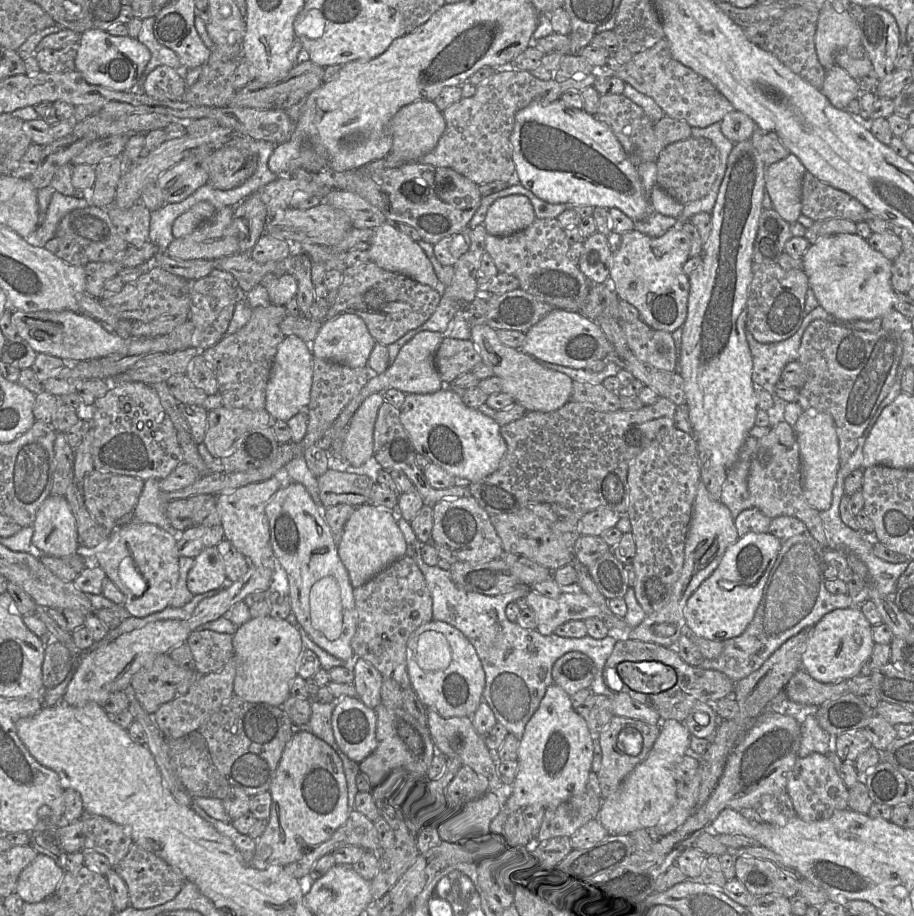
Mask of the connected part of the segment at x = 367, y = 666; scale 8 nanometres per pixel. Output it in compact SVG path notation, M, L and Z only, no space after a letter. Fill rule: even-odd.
M353 657L349 666L354 672L353 684L357 696L367 707L375 709L381 703L383 676L370 662Z

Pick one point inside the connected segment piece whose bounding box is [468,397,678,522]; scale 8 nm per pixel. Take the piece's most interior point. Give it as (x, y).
(577, 457)

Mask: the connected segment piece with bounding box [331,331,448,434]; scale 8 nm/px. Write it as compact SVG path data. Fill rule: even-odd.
M422 331L416 334L400 349L395 361L389 365L384 373L371 373L371 378L368 383L341 411L331 427L334 427L336 430L345 430L346 434L352 416L362 402L373 393L380 393L388 389L397 389L406 394L431 394L439 391L443 387L448 387L444 385L435 365L435 354L444 338L446 338L445 332Z

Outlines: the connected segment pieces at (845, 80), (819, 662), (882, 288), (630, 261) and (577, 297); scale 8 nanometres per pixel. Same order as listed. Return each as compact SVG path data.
M834 64L826 70L820 91L835 108L844 110L851 100L859 98L859 89L847 72Z
M860 607L836 609L823 616L809 629L801 669L820 683L835 683L857 677L870 657L874 641L872 626Z
M835 234L818 239L802 257L803 270L819 305L840 320L873 320L893 309L892 261L857 234Z
M683 223L676 224L660 237L650 237L635 229L620 236L617 245L614 245L611 257L609 280L612 288L620 300L625 300L633 305L649 327L673 333L683 327L687 317L687 303L689 296L689 278L683 271L690 250L687 235L681 230Z
M536 219L529 227L508 236L486 235L485 251L492 257L499 272L516 277L519 288L554 308L579 312L586 301L592 283L580 271L577 263L569 258L570 242L565 228L557 219Z

